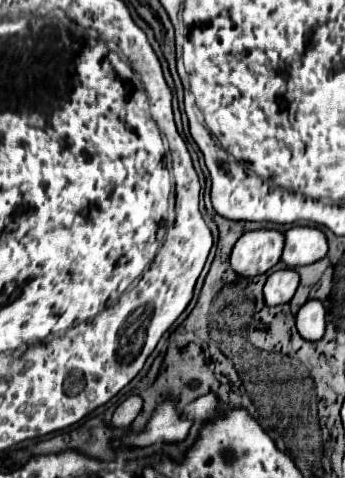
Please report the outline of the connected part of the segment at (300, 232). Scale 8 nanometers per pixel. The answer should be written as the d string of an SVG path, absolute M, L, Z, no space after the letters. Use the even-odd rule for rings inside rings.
M292 227L286 231L286 245L282 253L282 261L288 267L302 267L320 261L328 253L326 235L316 227Z

